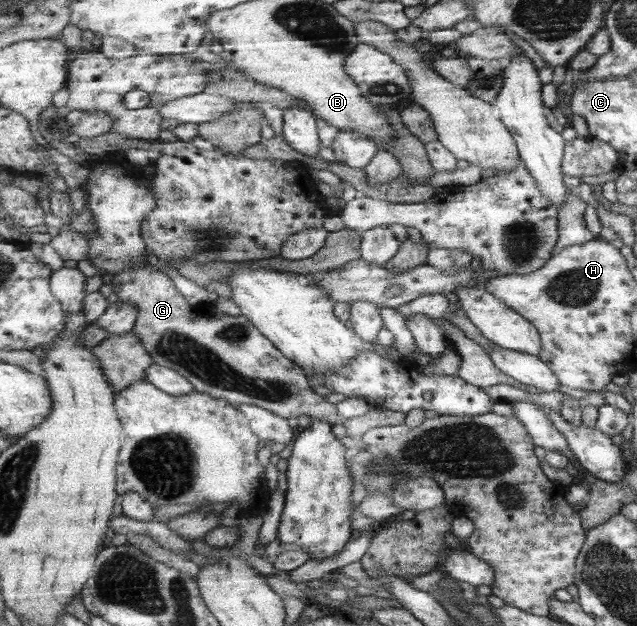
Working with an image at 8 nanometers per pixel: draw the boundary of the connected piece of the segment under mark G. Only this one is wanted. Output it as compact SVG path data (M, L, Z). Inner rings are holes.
M151 265L142 268L129 267L116 274L112 284L118 302L138 307L138 320L132 331L144 343L150 357L156 364L180 372L195 386L196 391L212 395L214 398L226 399L234 406L250 403L286 419L297 419L298 416L304 415L328 422L330 425L336 425L344 420L333 402L314 392L314 383L303 368L285 355L281 355L277 347L246 316L228 316L208 303L190 304L177 290L170 276Z

